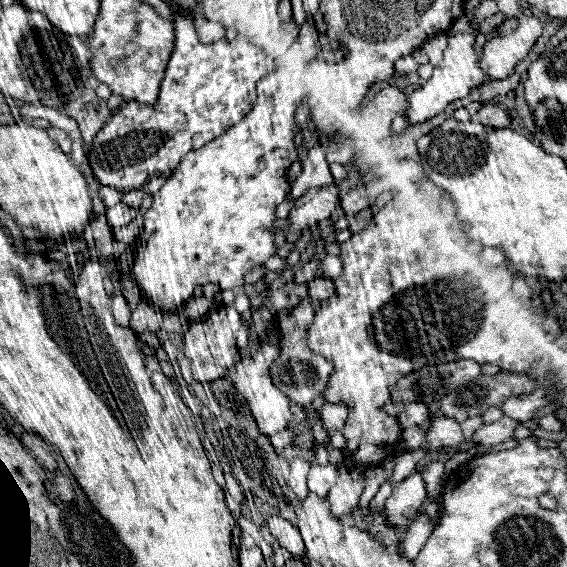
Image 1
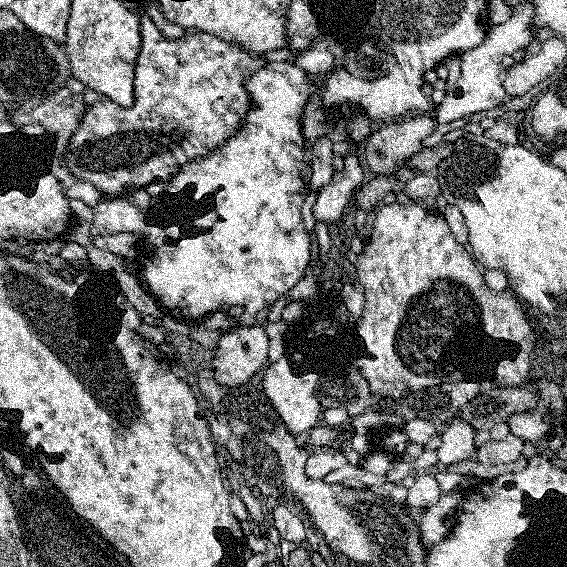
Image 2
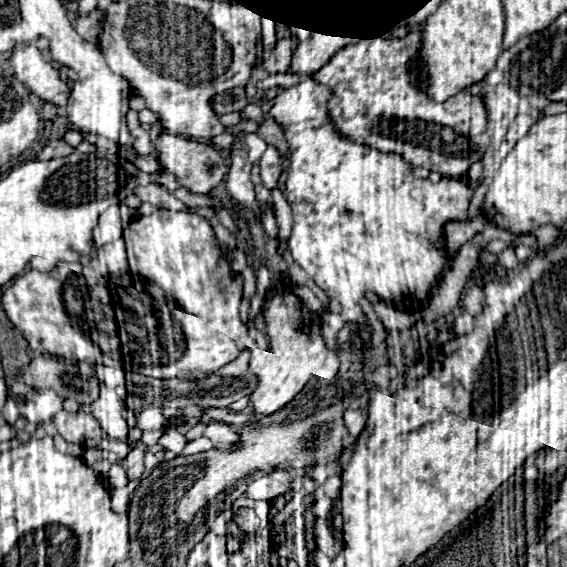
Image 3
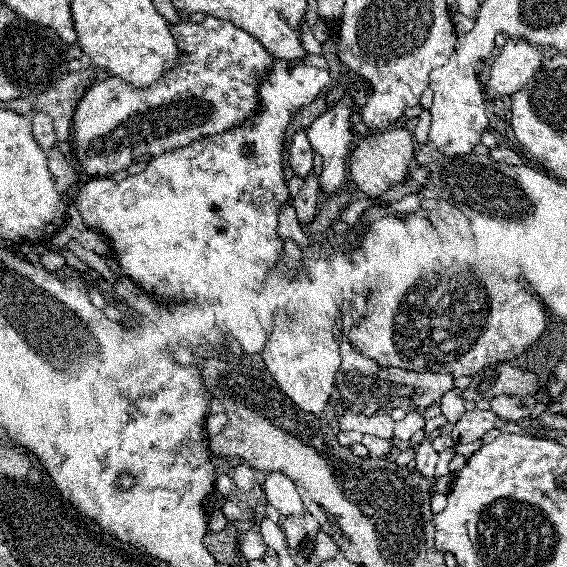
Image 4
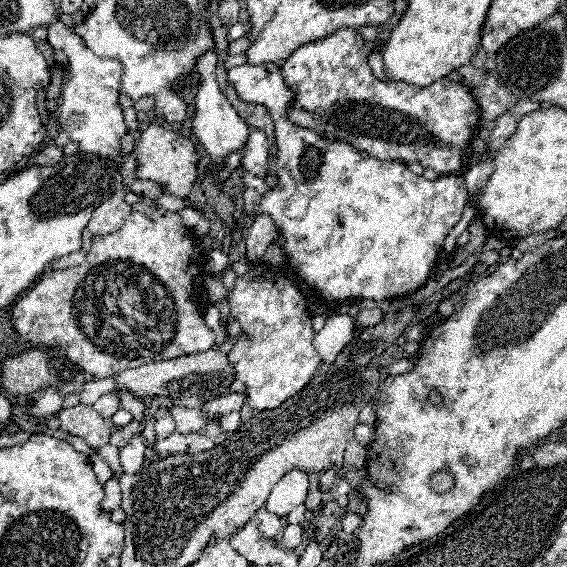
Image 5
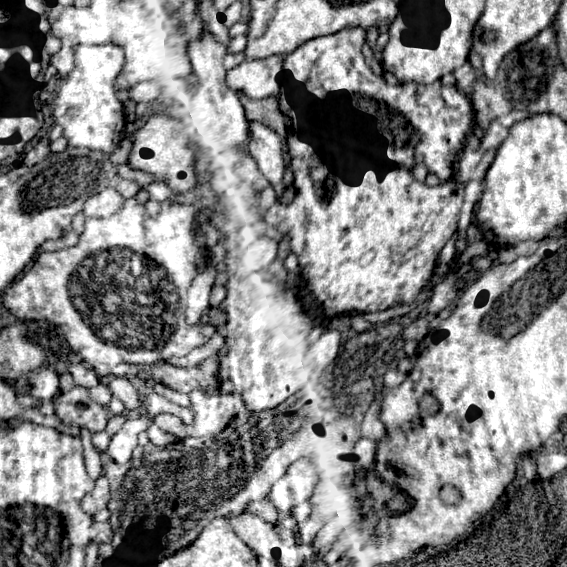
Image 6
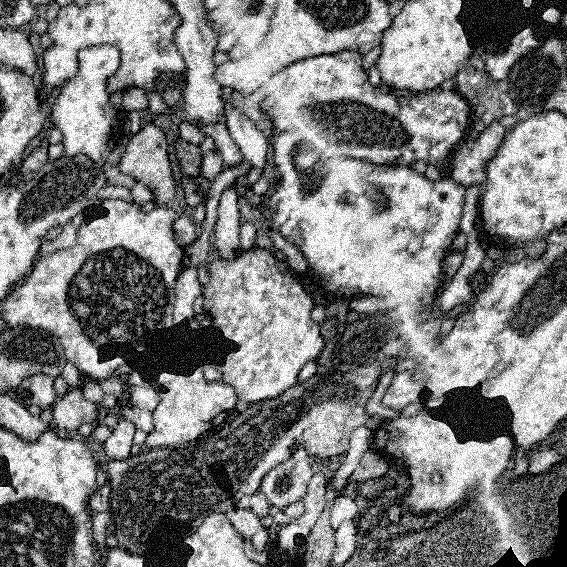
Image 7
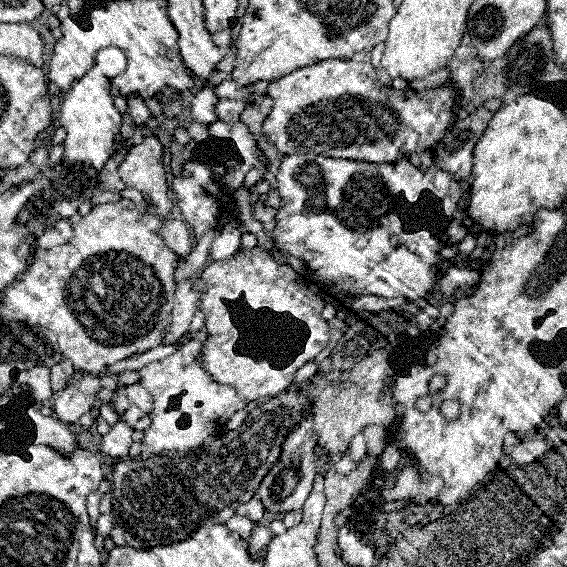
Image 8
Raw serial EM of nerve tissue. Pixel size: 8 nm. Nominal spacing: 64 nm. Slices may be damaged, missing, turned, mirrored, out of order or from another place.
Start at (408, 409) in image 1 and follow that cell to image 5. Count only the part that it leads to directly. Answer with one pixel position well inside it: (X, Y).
(164, 427)

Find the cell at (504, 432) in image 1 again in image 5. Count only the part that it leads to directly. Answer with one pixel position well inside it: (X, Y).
(82, 422)

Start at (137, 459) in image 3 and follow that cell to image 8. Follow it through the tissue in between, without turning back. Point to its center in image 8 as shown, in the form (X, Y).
(114, 444)

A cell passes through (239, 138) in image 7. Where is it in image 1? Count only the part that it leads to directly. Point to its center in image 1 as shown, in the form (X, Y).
(316, 174)

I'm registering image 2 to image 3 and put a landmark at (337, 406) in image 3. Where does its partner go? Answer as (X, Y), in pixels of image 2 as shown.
(236, 423)

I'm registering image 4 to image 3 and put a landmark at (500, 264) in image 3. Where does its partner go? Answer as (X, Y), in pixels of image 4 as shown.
(55, 266)

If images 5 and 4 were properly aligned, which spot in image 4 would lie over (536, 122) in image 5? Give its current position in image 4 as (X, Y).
(17, 124)

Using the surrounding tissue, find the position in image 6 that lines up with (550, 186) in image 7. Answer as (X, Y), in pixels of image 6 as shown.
(543, 188)

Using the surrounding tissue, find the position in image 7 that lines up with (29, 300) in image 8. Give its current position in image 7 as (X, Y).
(31, 301)

